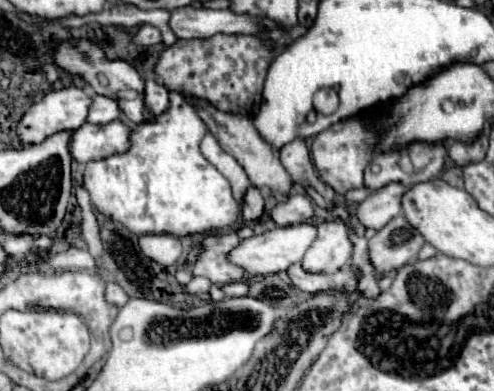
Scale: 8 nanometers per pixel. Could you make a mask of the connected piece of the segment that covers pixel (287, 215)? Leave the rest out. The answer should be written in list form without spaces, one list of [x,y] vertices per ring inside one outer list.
[[[291,191],[285,199],[277,201],[273,209],[269,211],[269,217],[275,225],[285,227],[285,225],[297,225],[307,221],[313,215],[313,205],[311,199],[303,193]]]

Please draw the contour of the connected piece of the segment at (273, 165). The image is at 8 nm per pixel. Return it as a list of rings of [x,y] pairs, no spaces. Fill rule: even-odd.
[[[183,95],[185,101],[193,103],[193,107],[197,109],[199,117],[203,119],[203,123],[207,125],[209,133],[219,141],[221,149],[227,151],[229,155],[233,155],[237,159],[237,163],[245,169],[245,173],[251,179],[251,185],[255,187],[271,187],[273,191],[283,191],[287,193],[291,189],[291,179],[289,173],[285,171],[285,167],[281,167],[279,157],[273,153],[273,149],[259,137],[253,119],[245,117],[245,115],[233,115],[233,113],[225,113],[225,111],[217,111],[211,103],[205,103],[205,99],[189,99],[187,95]]]

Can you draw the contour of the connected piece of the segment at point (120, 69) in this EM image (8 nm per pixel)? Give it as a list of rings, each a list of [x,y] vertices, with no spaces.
[[[67,39],[67,45],[55,45],[53,63],[59,69],[63,69],[65,73],[81,77],[99,95],[107,95],[107,97],[119,99],[121,91],[135,91],[135,99],[119,99],[125,115],[135,119],[135,125],[141,125],[145,121],[153,121],[155,119],[145,107],[145,93],[143,93],[145,91],[145,79],[143,79],[141,71],[137,67],[129,65],[123,59],[109,59],[105,55],[105,51],[101,49],[101,45],[97,45],[95,41],[91,41],[91,39]]]

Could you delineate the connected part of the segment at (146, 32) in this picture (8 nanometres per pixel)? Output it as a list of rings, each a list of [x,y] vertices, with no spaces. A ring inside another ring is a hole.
[[[141,25],[141,29],[137,31],[137,35],[133,39],[139,45],[157,45],[157,43],[161,43],[161,31],[153,25]]]

